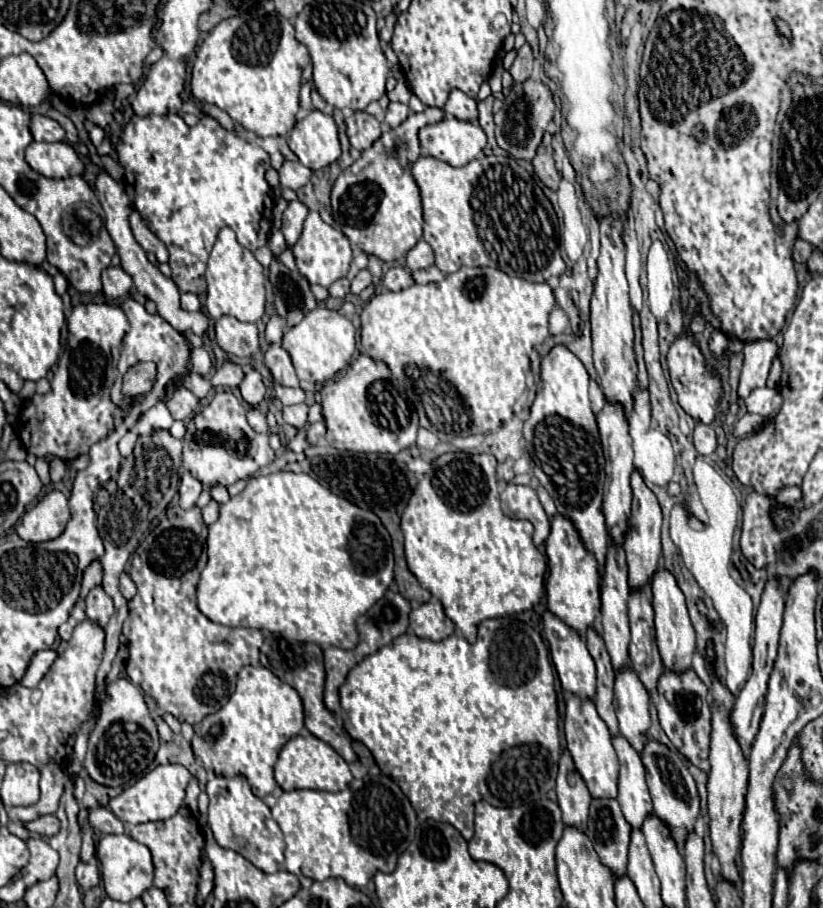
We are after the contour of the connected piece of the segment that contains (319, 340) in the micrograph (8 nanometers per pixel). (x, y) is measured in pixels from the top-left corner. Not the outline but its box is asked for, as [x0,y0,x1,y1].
[281,307,355,385]

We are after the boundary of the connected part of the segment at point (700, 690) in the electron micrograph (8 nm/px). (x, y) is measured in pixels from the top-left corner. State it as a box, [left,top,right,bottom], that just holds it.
[657,669,711,765]

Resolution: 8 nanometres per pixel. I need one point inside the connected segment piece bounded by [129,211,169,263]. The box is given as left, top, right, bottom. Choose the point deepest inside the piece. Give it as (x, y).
(143, 236)

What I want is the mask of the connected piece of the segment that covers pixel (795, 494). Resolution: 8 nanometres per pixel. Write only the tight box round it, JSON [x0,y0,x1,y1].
[775,487,801,505]

